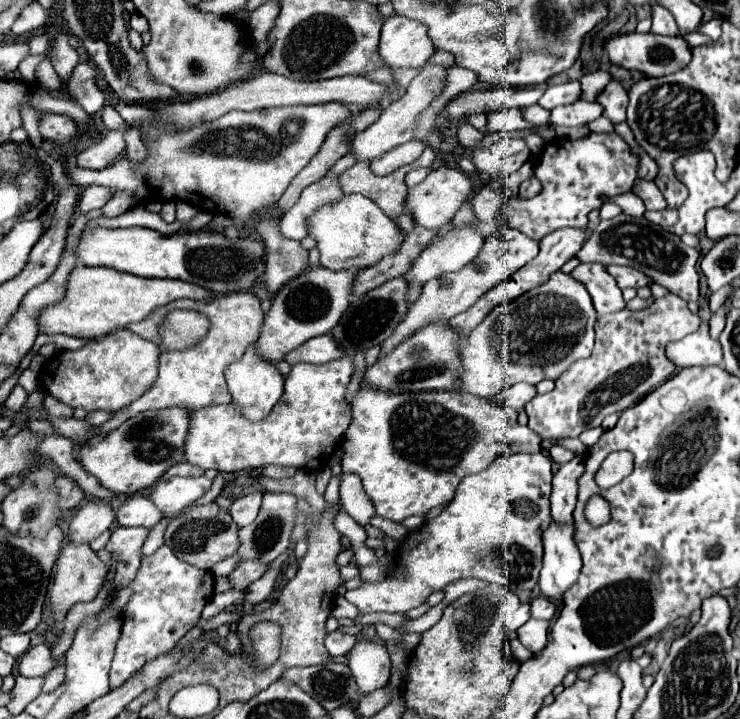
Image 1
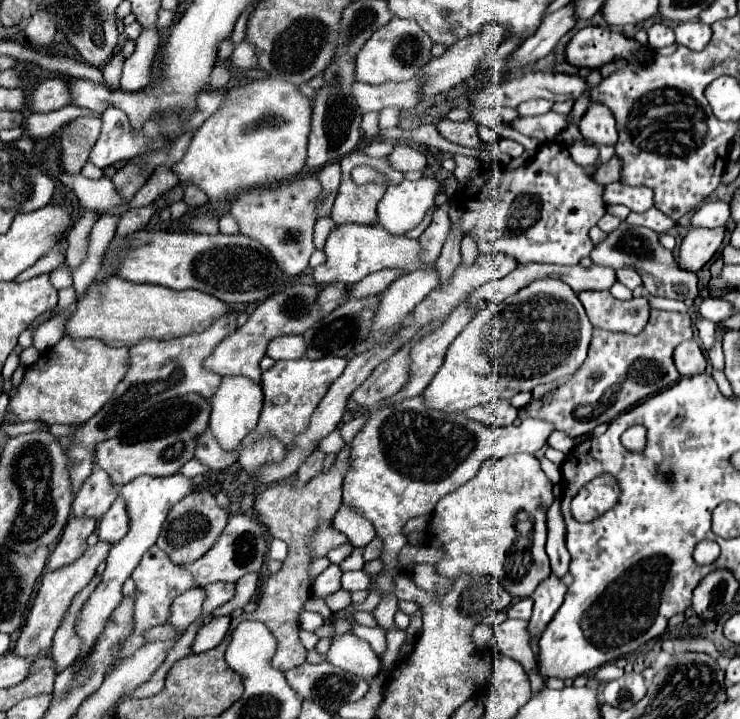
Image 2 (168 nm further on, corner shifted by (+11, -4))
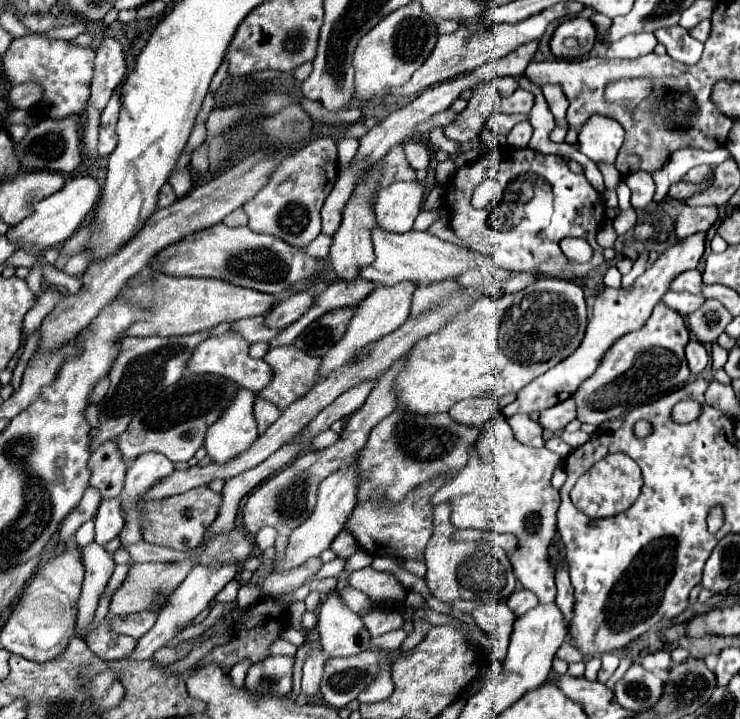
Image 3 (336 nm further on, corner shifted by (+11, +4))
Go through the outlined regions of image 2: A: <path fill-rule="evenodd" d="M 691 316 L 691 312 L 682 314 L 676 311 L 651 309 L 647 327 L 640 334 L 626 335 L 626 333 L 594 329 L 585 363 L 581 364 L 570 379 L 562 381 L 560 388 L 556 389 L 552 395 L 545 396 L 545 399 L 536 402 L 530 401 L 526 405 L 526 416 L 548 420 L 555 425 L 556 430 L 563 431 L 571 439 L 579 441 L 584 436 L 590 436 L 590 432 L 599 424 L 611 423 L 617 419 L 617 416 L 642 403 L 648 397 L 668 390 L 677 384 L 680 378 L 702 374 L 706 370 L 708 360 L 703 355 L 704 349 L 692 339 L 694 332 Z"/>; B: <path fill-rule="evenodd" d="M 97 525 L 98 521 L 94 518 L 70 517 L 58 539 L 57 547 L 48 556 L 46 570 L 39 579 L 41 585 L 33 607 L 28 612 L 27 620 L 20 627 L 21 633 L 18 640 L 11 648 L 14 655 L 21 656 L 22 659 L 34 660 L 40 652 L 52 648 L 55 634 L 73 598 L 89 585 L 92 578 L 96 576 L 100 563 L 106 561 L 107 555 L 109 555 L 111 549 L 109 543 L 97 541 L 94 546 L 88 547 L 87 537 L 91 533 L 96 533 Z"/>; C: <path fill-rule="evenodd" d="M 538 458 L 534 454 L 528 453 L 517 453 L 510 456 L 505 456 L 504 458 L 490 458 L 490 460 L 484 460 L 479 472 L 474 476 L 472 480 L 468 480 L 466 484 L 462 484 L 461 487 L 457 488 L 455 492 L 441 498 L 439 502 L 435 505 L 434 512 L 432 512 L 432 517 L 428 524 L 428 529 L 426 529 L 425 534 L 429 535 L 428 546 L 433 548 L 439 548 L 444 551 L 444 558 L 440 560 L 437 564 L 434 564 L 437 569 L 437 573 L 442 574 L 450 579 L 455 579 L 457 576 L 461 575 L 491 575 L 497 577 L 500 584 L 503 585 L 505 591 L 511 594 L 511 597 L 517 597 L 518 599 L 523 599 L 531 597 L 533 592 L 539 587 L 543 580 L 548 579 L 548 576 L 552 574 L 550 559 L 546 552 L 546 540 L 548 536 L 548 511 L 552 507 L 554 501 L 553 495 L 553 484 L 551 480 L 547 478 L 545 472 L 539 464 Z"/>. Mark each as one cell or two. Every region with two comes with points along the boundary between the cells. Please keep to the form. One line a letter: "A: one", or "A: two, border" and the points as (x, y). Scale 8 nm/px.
A: two, border (691, 340), (682, 341), (673, 350), (675, 367), (681, 377)
B: two, border (87, 546), (79, 557), (69, 563), (55, 569), (46, 570)
C: one

